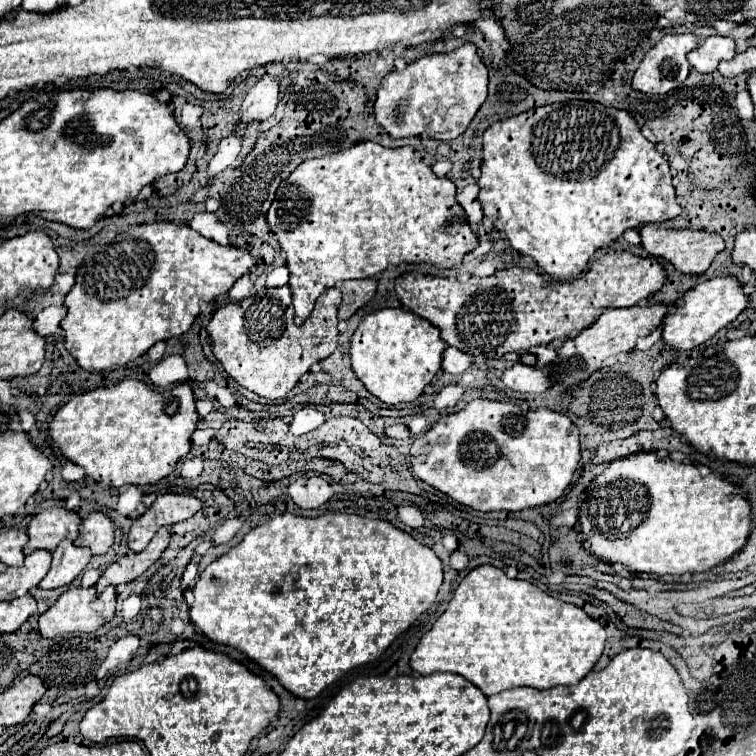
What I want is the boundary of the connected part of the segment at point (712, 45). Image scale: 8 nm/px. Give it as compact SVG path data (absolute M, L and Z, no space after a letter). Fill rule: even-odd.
M710 36L698 48L688 54L688 62L694 70L708 74L714 72L722 60L730 60L736 56L734 40L730 36Z

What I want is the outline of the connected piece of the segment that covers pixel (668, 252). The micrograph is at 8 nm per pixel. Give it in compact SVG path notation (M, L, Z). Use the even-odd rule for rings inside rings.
M648 224L640 230L640 236L642 236L642 248L648 254L668 260L684 274L704 274L712 264L714 256L724 250L724 240L718 234L706 230L668 230L662 226Z

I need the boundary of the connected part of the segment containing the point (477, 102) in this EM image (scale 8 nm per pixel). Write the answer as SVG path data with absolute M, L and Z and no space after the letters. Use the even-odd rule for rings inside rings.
M464 44L454 52L430 54L408 64L402 72L392 70L386 74L374 104L374 116L392 138L426 134L430 138L450 142L464 134L486 96L488 70L480 60L476 46Z

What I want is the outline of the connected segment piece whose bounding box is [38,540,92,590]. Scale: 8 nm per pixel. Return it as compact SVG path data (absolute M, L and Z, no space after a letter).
M62 540L52 552L52 568L38 584L44 590L68 586L90 562L90 548L78 548L70 540Z

